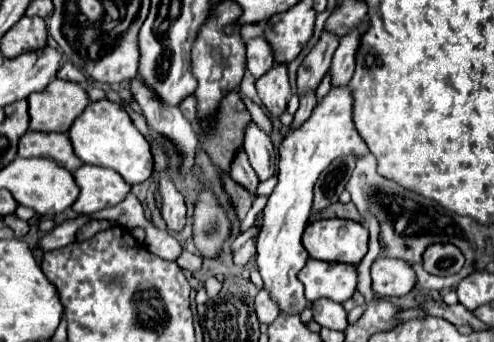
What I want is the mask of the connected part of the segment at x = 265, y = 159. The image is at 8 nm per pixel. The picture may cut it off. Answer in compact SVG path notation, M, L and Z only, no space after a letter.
M249 122L245 128L245 138L243 138L243 148L249 156L249 162L257 174L257 178L263 182L275 174L275 148L271 138L255 124Z

